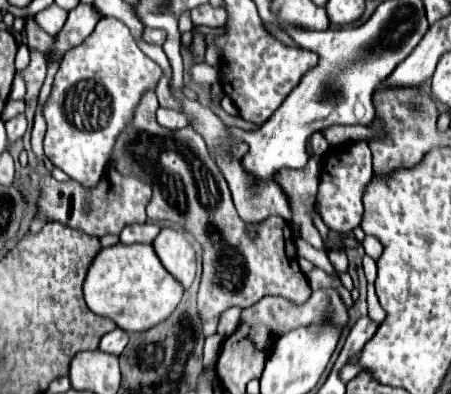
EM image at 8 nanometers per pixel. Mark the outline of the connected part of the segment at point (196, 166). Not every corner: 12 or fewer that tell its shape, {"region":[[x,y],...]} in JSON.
{"region":[[145,91],[107,167],[151,185],[147,217],[201,243],[197,309],[231,307],[311,295],[289,222],[247,235],[193,129],[155,121]]}

